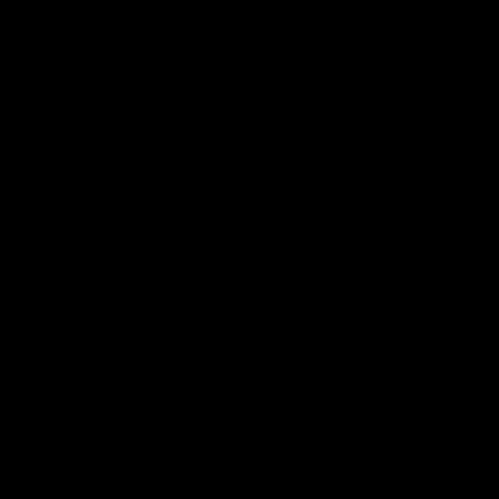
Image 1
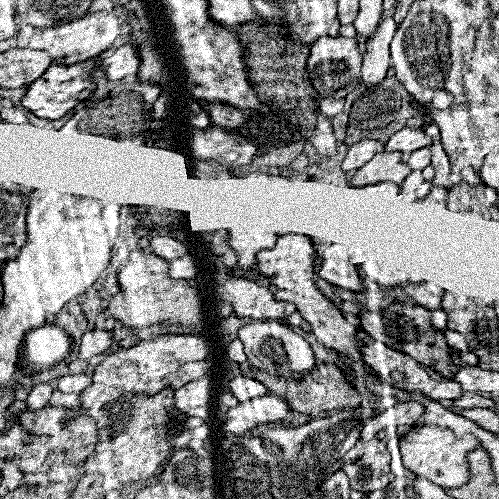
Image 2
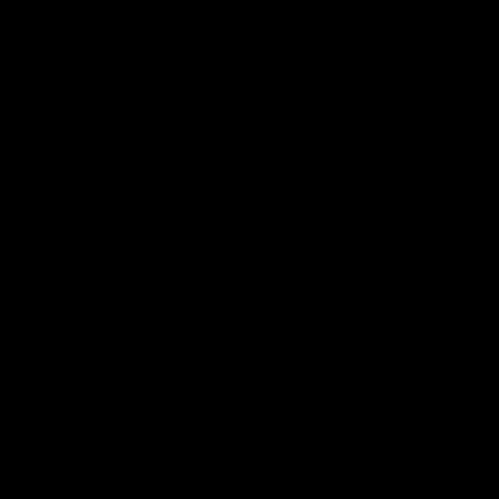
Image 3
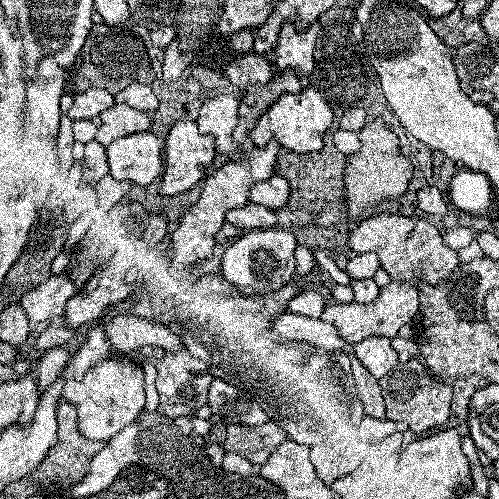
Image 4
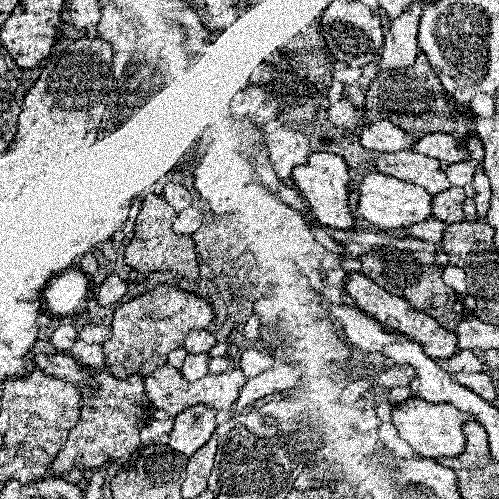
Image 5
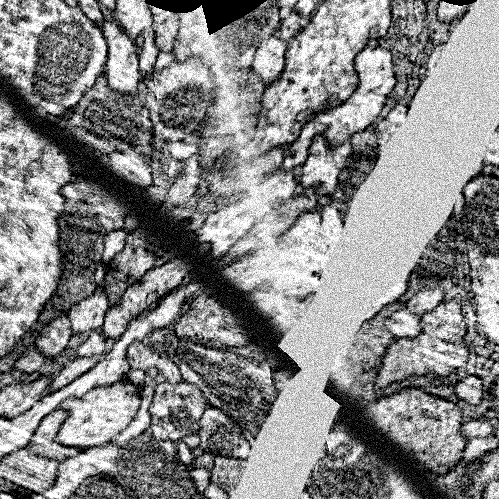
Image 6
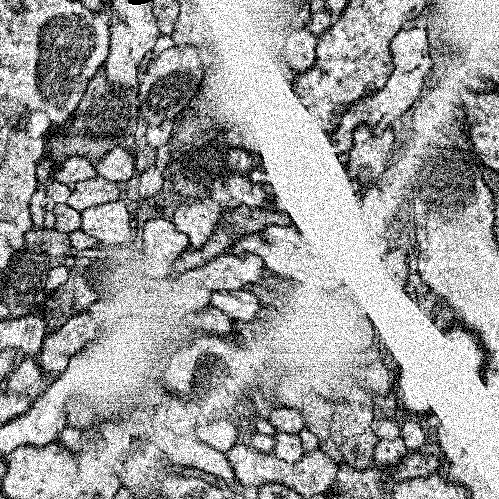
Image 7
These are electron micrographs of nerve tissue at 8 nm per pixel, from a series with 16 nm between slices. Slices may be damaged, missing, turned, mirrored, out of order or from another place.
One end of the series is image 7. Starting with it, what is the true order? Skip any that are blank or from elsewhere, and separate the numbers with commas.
7, 5, 6, 2, 4

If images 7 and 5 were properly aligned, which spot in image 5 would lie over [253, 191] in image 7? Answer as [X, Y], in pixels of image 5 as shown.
[240, 97]

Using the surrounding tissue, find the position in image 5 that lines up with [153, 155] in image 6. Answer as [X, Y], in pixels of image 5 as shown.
[363, 118]

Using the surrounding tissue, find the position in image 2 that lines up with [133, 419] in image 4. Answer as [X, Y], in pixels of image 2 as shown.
[417, 474]

